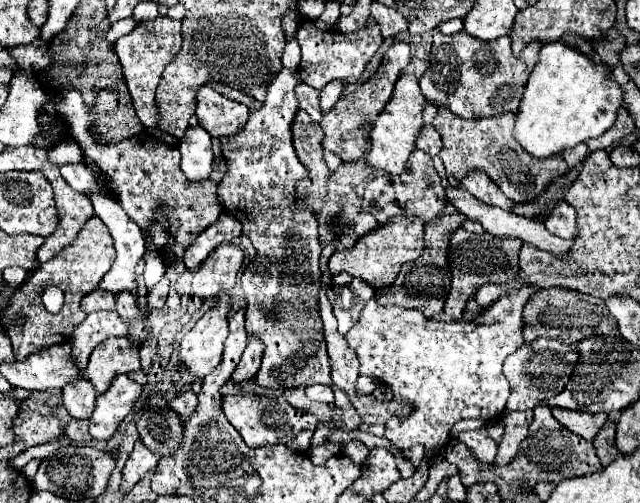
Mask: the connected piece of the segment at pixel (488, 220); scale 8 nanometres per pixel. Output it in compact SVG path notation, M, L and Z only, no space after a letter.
M448 188L446 192L448 192L448 198L450 198L450 202L456 206L458 212L462 212L462 214L464 214L466 218L470 218L470 220L480 222L480 224L482 224L490 234L494 234L494 236L516 236L516 238L520 238L520 240L524 240L524 242L528 242L528 244L534 244L534 246L540 248L540 250L548 250L548 252L552 252L552 254L566 254L566 250L570 250L570 246L572 246L570 240L562 240L562 238L558 238L558 236L548 234L548 230L544 228L544 224L534 222L532 218L518 216L518 214L506 212L506 210L502 210L502 208L486 206L484 202L478 202L474 196L470 196L470 194L466 194L464 190L458 190L458 188Z

